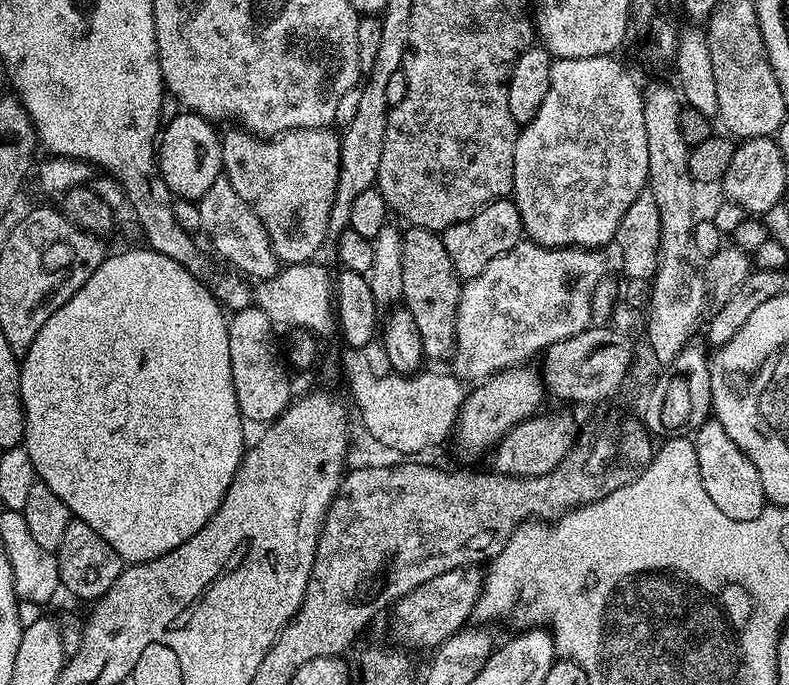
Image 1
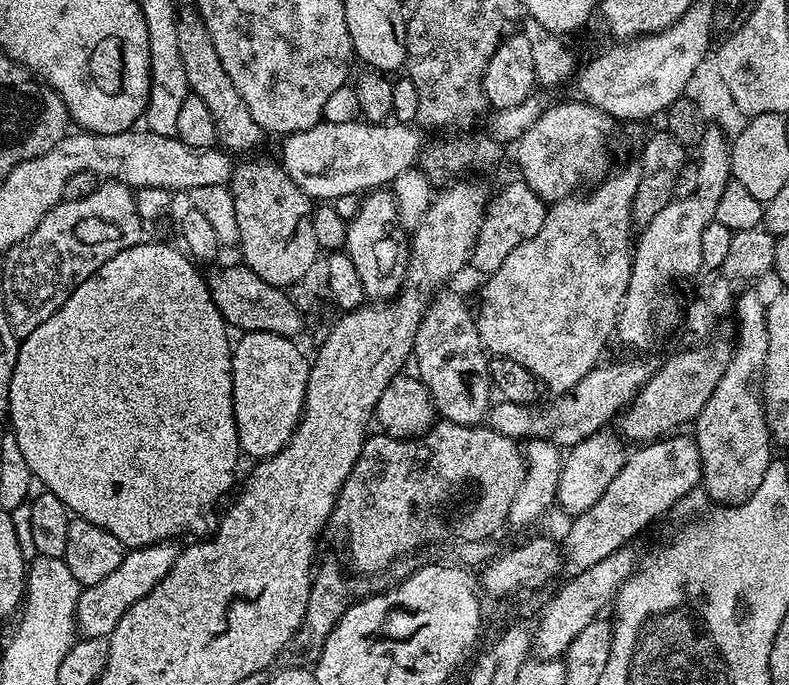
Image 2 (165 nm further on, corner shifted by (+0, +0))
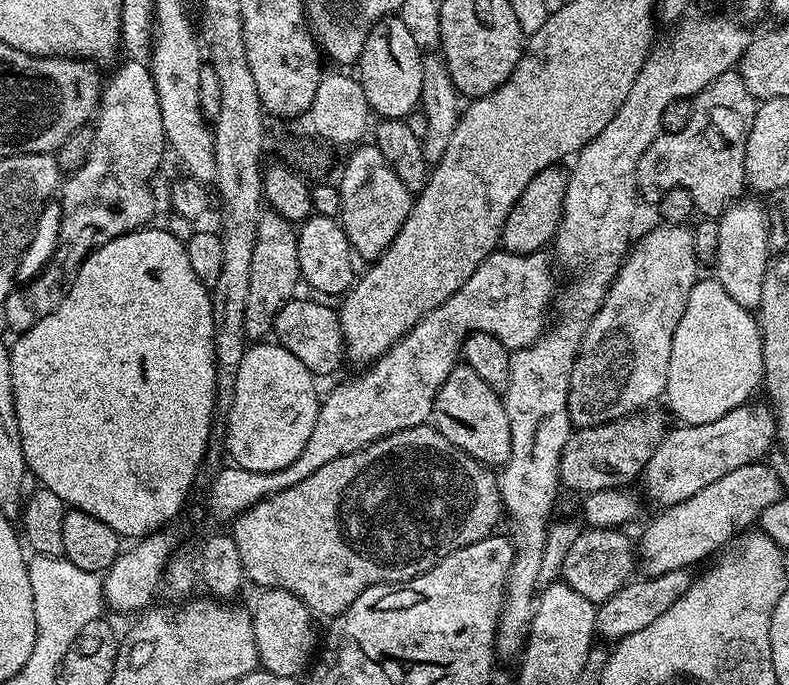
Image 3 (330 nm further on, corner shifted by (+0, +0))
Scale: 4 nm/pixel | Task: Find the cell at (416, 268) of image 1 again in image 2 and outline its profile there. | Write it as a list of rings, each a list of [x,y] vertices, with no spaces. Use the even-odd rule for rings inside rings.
[[[448,290],[437,291],[428,301],[418,332],[414,334],[414,372],[429,392],[433,409],[443,419],[480,426],[485,423],[490,407],[489,357],[478,338],[473,309],[464,305],[462,297],[444,291]]]

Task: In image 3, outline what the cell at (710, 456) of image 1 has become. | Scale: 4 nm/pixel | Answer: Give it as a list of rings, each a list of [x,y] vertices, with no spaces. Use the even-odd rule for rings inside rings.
[[[743,200],[733,203],[719,217],[718,258],[714,265],[714,276],[734,302],[754,310],[760,302],[762,283],[770,263],[768,213],[763,203],[760,205],[756,200]]]

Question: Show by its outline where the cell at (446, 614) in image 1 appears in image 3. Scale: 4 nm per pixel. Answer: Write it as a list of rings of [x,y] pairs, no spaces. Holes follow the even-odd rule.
[[[585,527],[574,538],[574,546],[570,546],[570,554],[566,554],[566,562],[562,573],[563,583],[570,585],[582,598],[591,604],[599,605],[606,602],[615,592],[623,588],[633,579],[638,568],[638,552],[634,540],[627,536],[626,531],[617,528]]]

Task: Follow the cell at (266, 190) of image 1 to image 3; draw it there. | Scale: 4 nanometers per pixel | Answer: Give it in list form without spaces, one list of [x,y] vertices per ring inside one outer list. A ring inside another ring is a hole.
[[[268,210],[261,215],[256,224],[256,245],[254,246],[254,262],[250,262],[250,298],[246,298],[246,334],[249,341],[260,342],[267,332],[273,331],[276,316],[287,300],[297,295],[296,284],[301,283],[300,267],[298,266],[297,229],[289,220],[283,220],[276,211]]]

